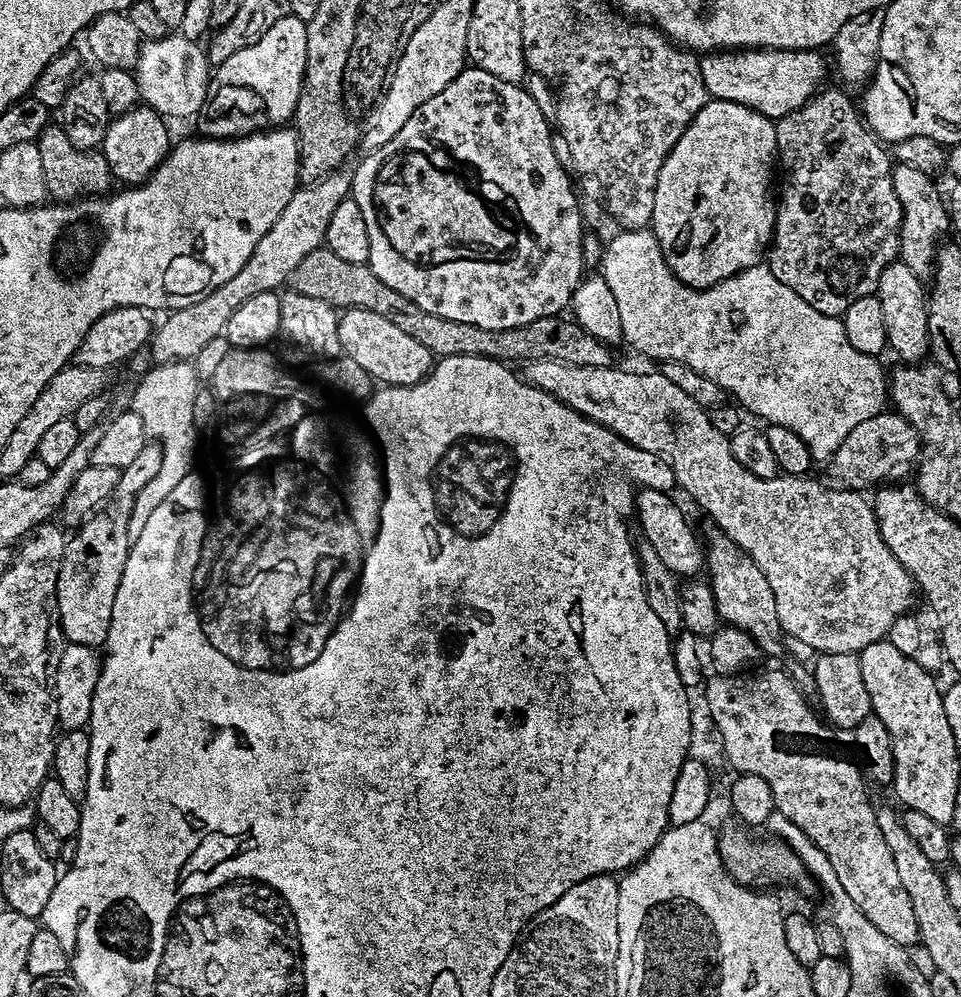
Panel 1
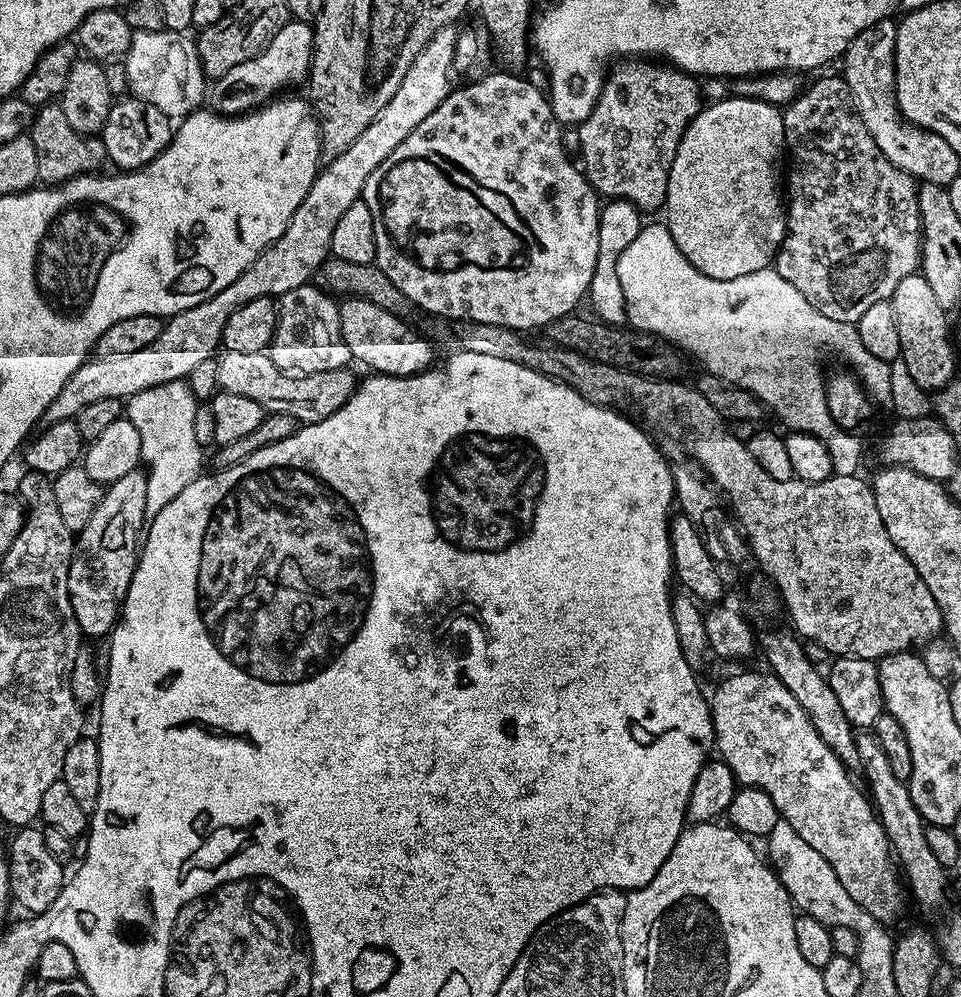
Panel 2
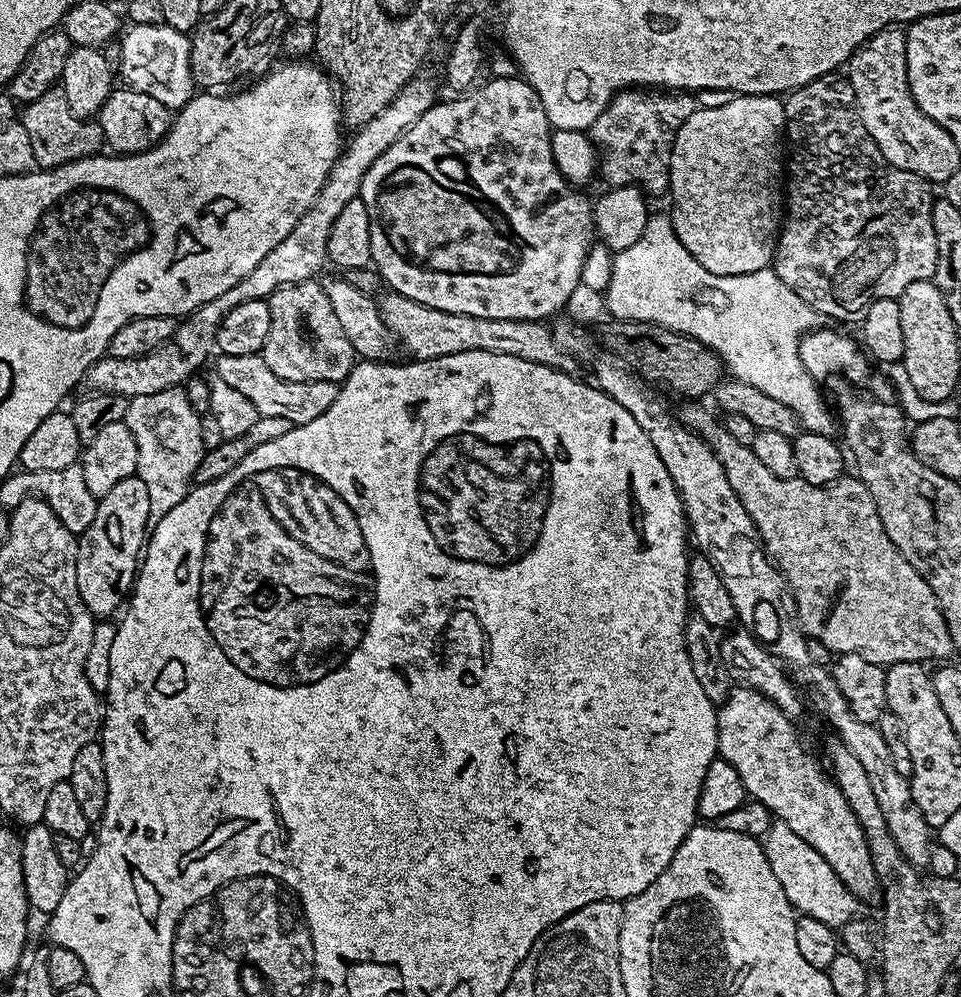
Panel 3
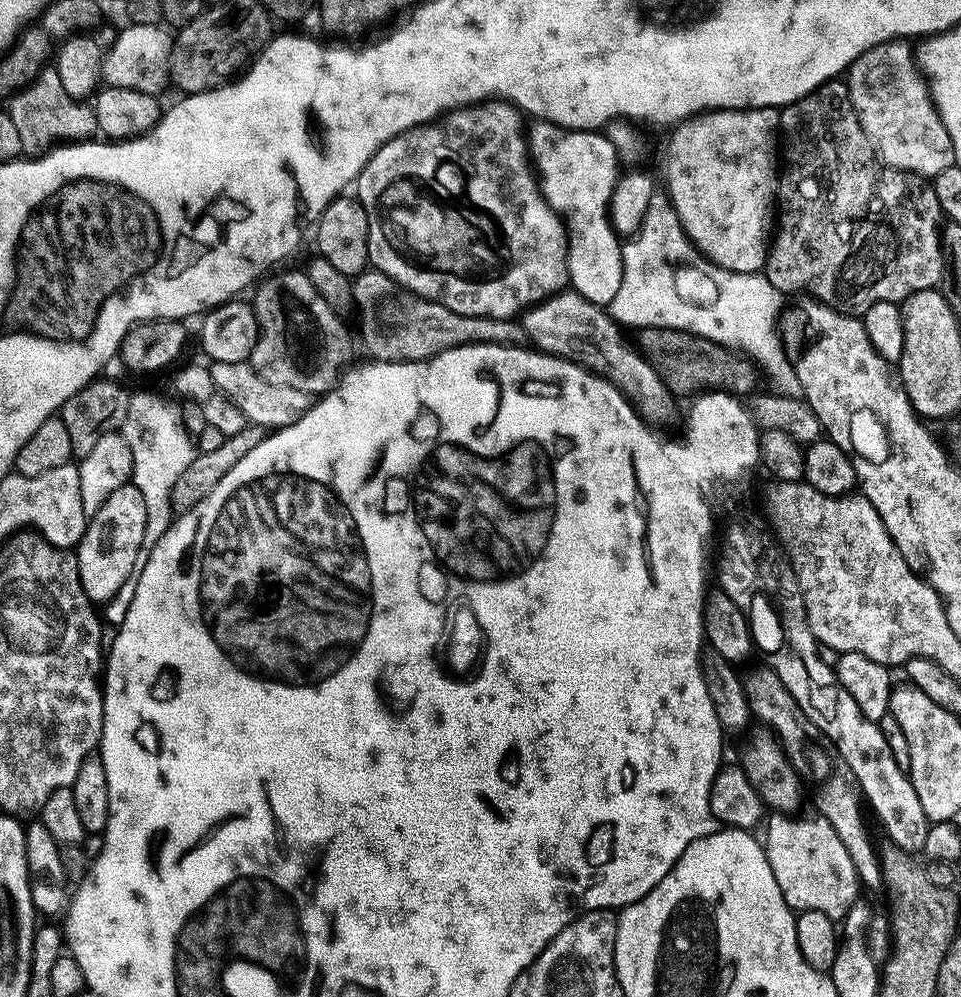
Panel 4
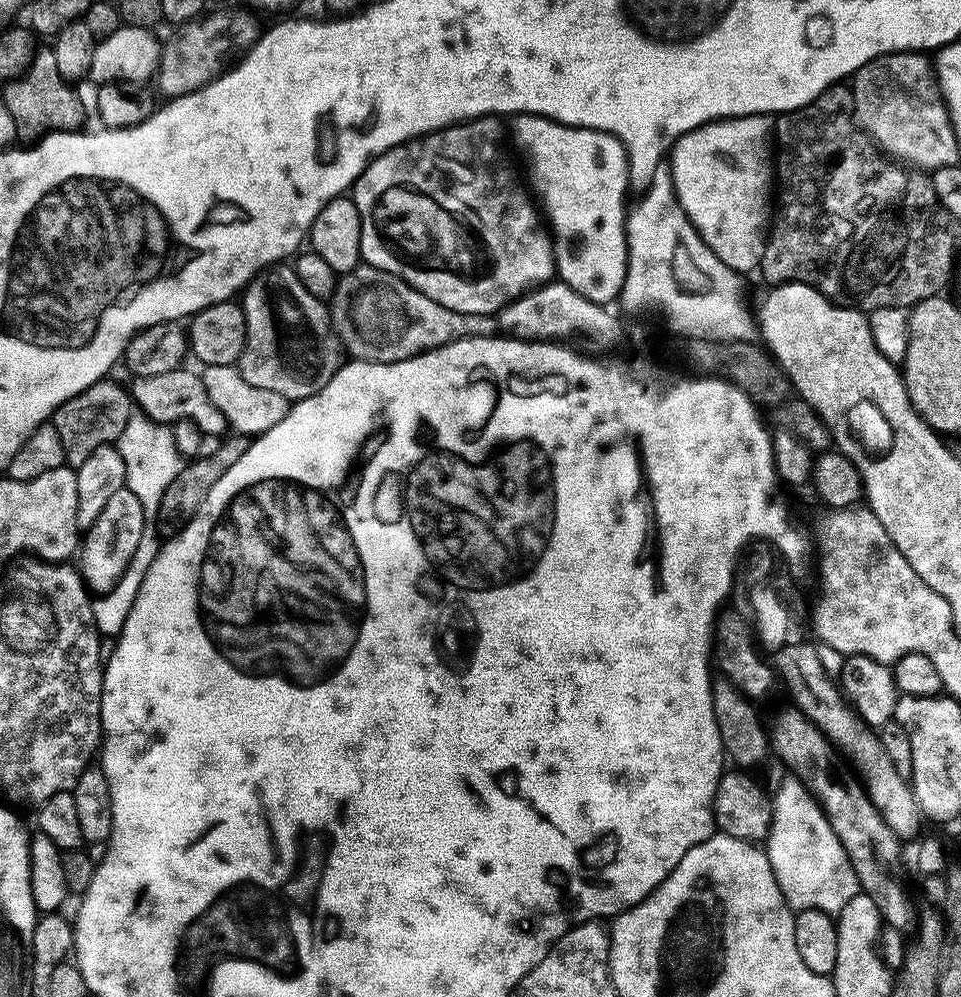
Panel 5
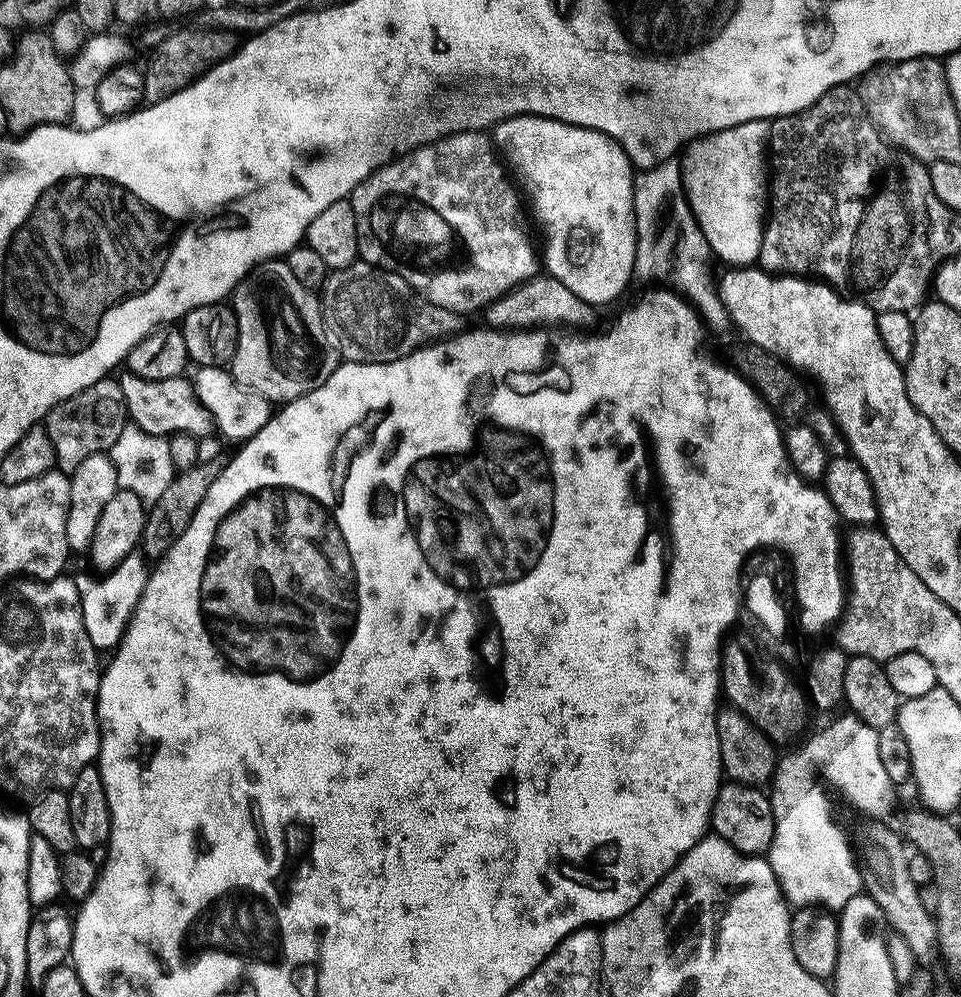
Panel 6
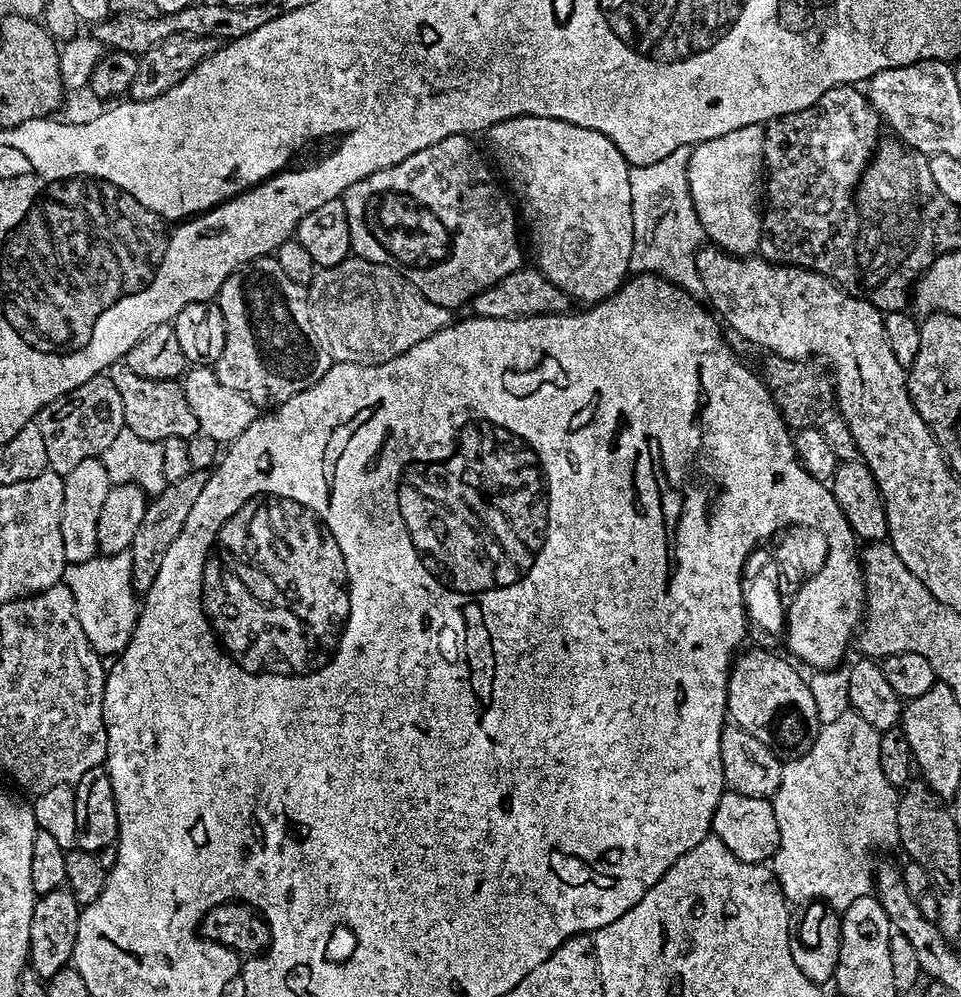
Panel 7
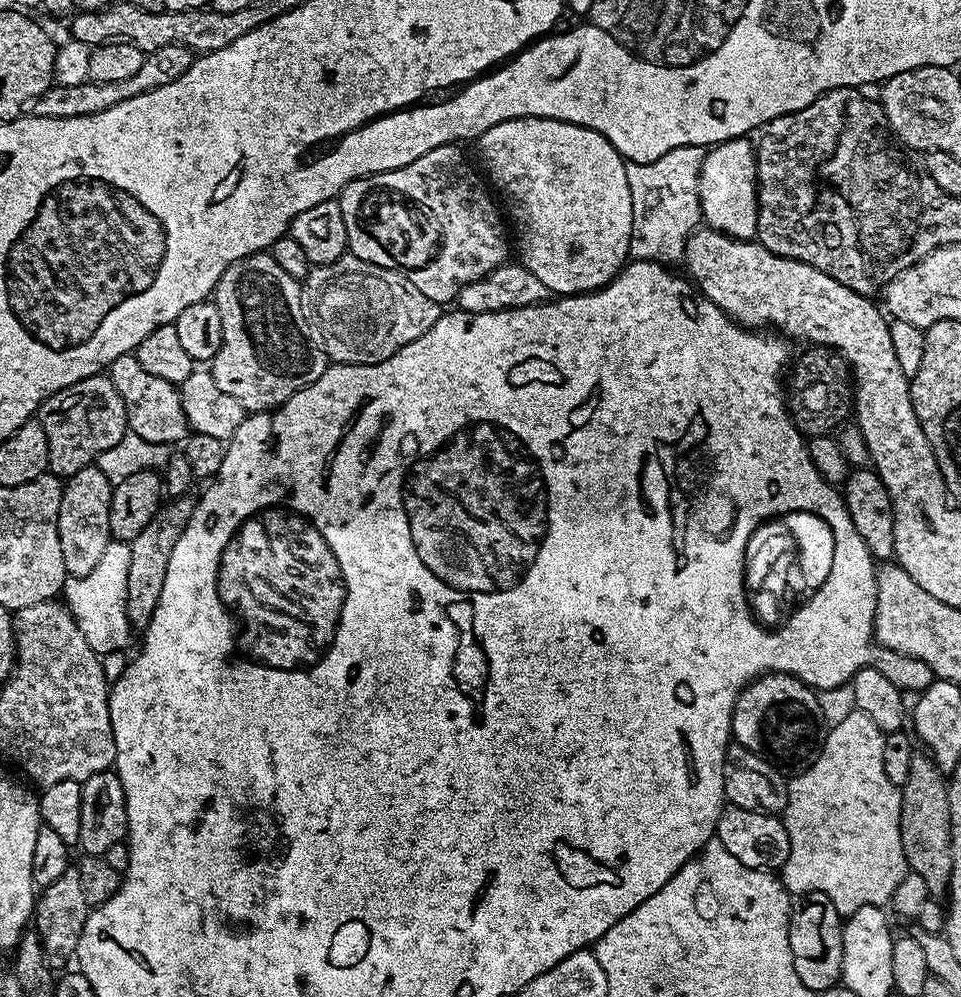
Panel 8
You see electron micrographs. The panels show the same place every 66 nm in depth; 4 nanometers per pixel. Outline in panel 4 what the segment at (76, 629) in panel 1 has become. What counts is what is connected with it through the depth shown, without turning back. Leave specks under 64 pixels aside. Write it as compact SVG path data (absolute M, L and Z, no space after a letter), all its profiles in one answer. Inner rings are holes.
M129 482L118 486L97 512L91 513L88 529L84 537L76 545L74 551L82 590L86 590L88 599L93 605L104 606L115 598L118 590L131 577L134 570L134 560L138 555L139 546L142 545L142 534L146 527L146 501L142 490Z

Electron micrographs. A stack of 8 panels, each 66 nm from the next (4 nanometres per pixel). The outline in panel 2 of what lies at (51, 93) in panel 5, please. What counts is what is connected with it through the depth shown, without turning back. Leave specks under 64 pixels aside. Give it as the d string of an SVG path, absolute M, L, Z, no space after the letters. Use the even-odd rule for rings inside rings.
M49 102L37 111L36 121L32 124L30 135L34 150L38 154L38 172L45 185L55 186L76 176L91 176L99 173L103 164L109 163L106 146L99 135L83 136L70 122L66 122L61 105Z

